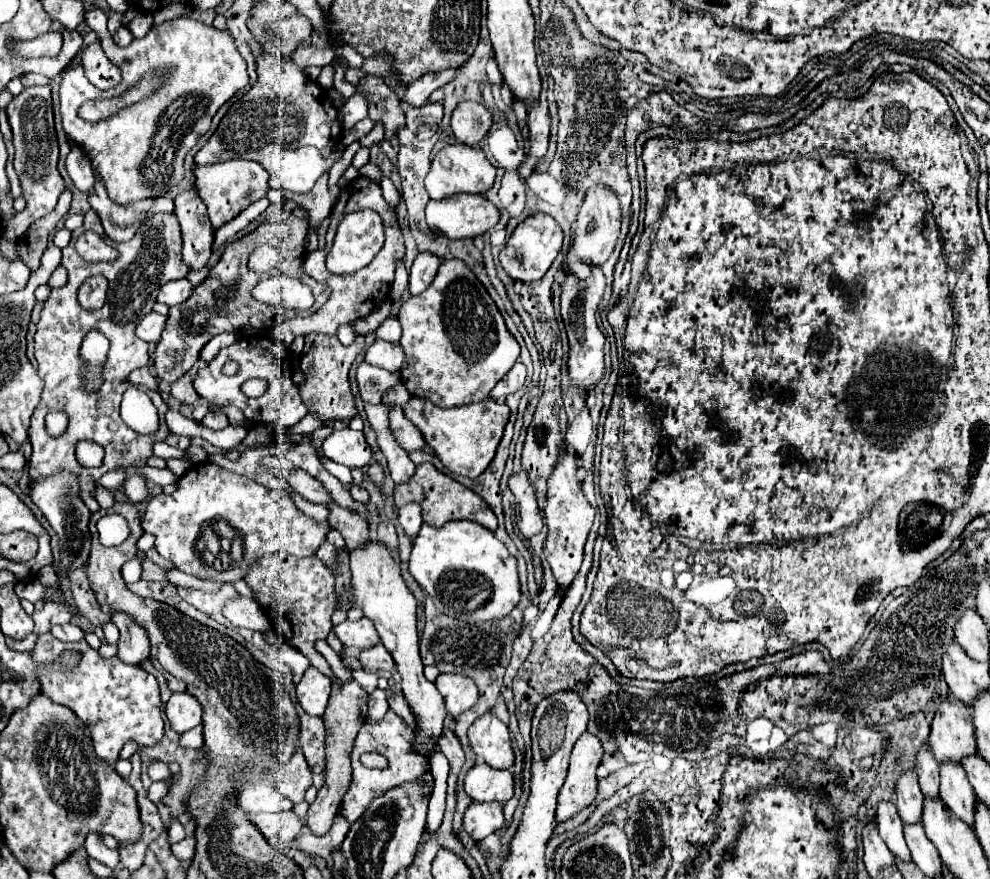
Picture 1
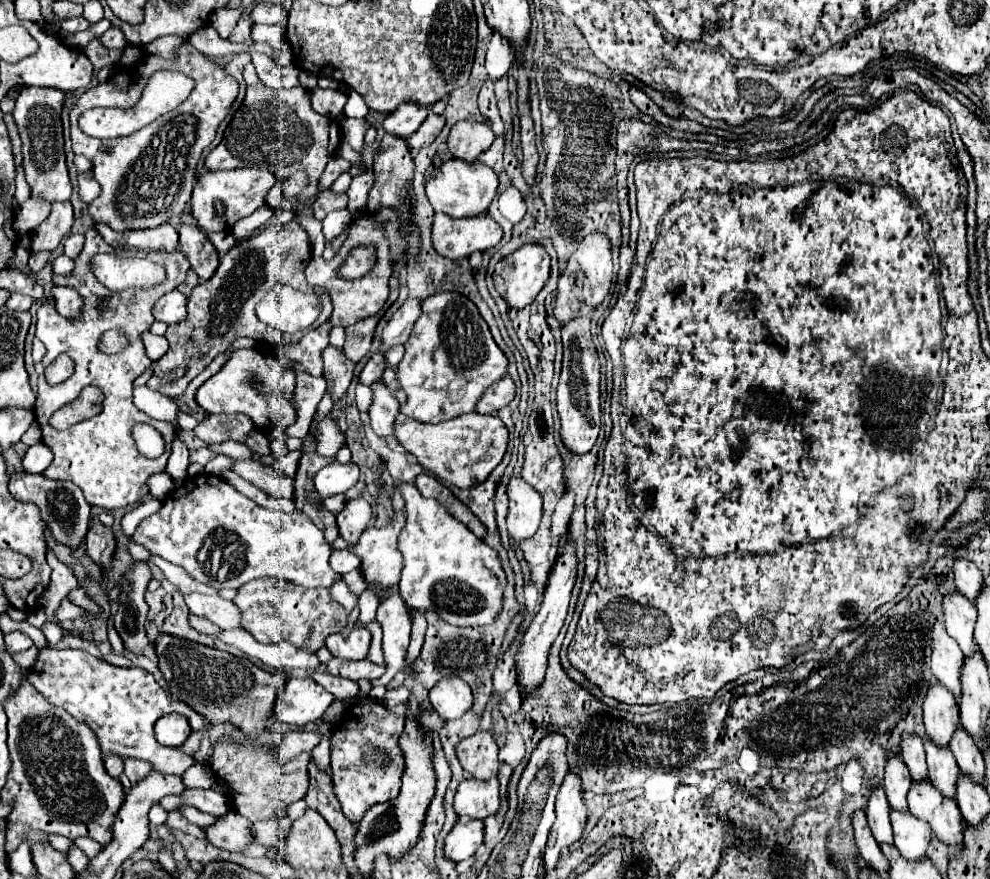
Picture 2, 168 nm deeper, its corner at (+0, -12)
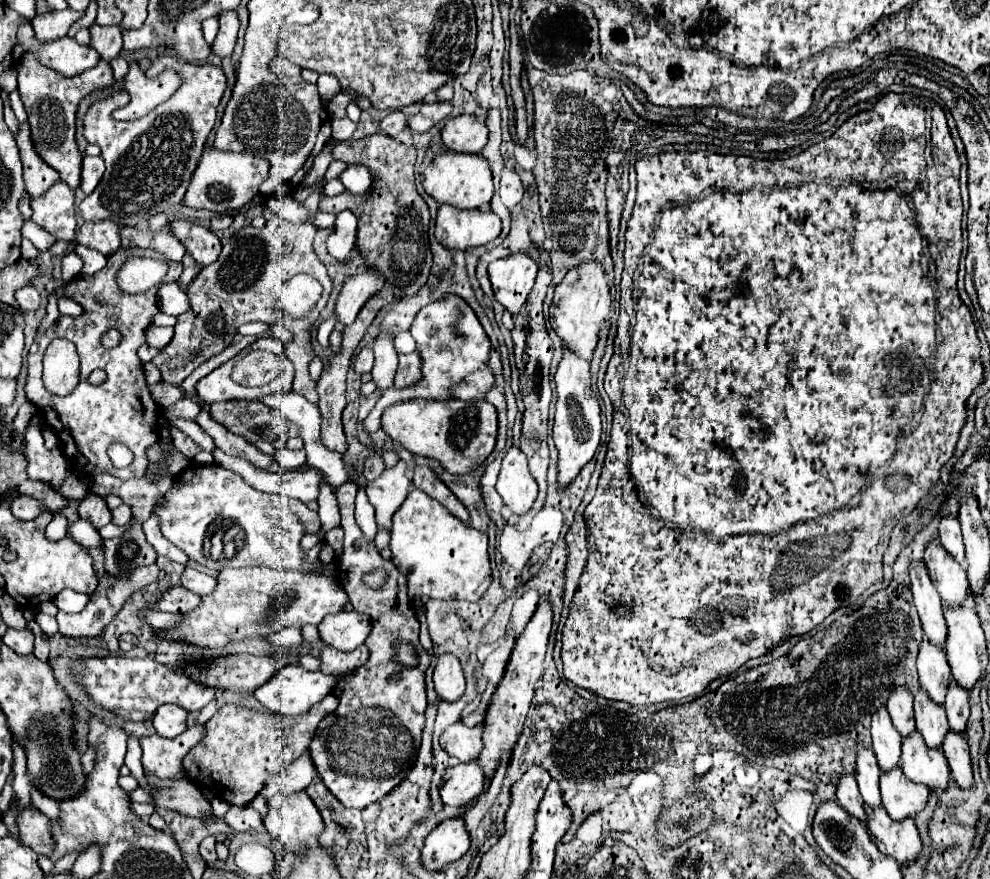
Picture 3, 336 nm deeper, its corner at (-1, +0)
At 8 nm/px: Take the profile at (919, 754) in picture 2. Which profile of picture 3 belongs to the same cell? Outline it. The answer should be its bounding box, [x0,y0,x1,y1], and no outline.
[887,686,915,736]

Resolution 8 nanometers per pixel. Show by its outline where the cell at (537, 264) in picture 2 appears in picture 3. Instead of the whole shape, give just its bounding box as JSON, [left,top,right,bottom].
[489,256,537,314]

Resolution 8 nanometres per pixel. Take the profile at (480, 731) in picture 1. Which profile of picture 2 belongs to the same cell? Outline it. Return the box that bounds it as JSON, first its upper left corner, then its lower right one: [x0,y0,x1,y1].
[456,732,500,780]

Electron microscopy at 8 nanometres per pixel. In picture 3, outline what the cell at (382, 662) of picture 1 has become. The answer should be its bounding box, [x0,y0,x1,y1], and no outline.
[319,646,369,674]

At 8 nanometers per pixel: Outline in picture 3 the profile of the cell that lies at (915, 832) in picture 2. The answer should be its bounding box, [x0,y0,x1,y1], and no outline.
[881,766,929,820]

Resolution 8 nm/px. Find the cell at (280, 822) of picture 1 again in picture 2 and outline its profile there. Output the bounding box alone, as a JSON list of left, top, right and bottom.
[206,812,254,852]

